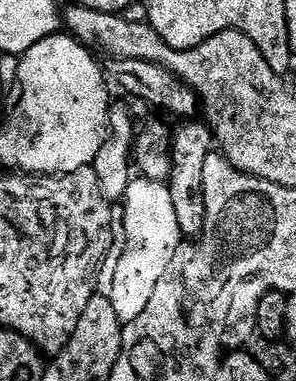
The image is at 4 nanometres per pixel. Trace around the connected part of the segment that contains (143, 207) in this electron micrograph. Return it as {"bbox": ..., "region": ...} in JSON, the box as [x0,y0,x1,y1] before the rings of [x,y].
{"bbox":[109,178,183,325],"region":[[[132,178],[123,200],[125,247],[117,266],[113,292],[109,301],[124,325],[132,323],[149,305],[157,282],[169,267],[173,255],[183,242],[177,213],[167,184],[162,180]]]}

